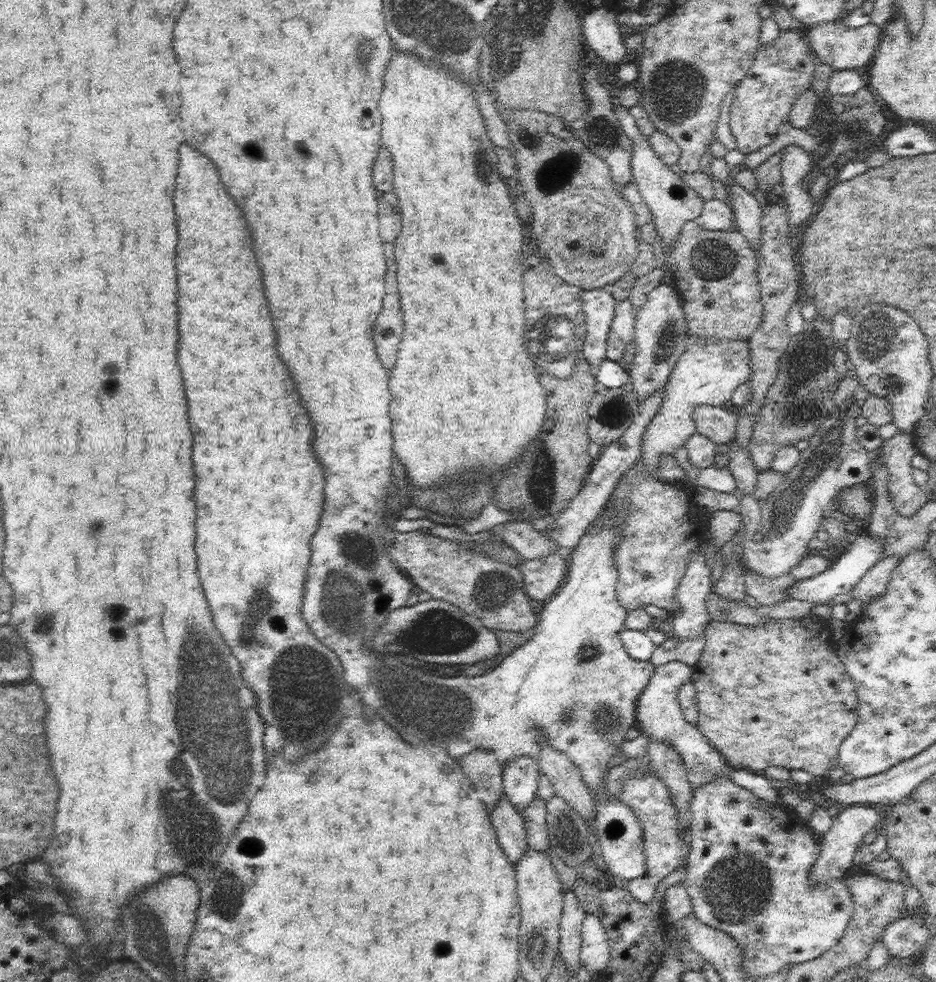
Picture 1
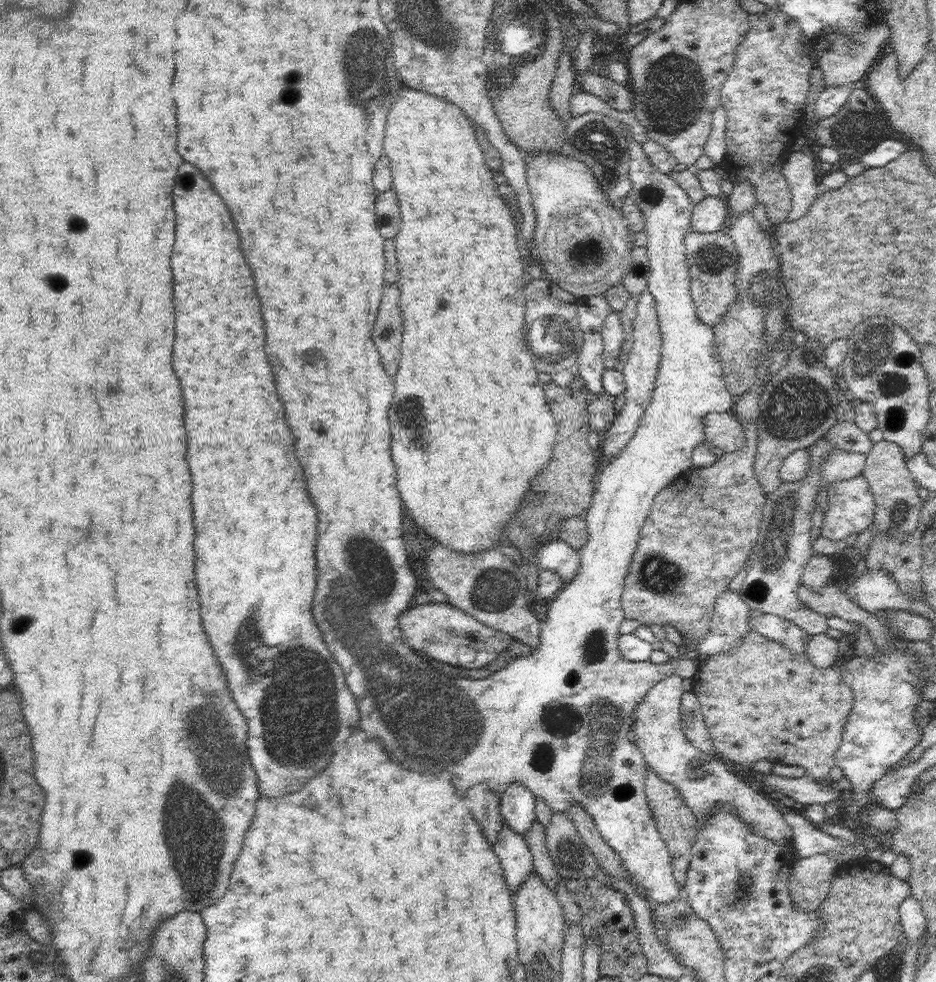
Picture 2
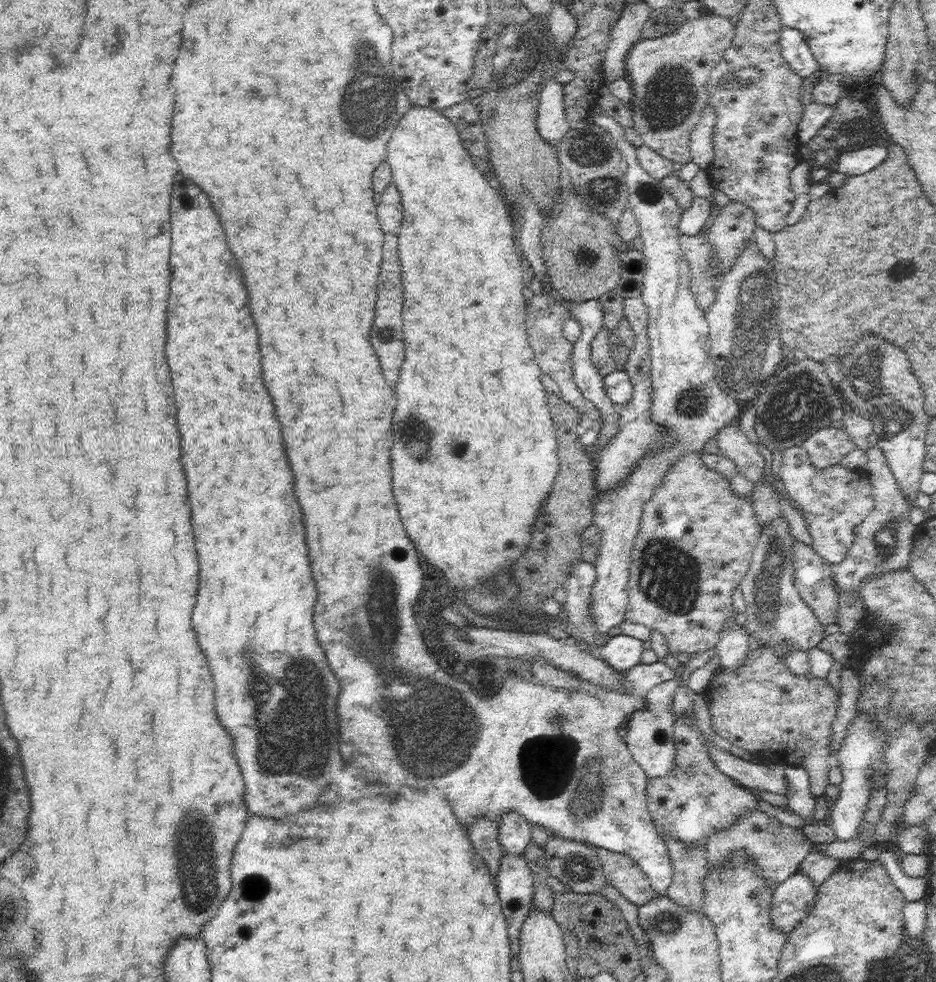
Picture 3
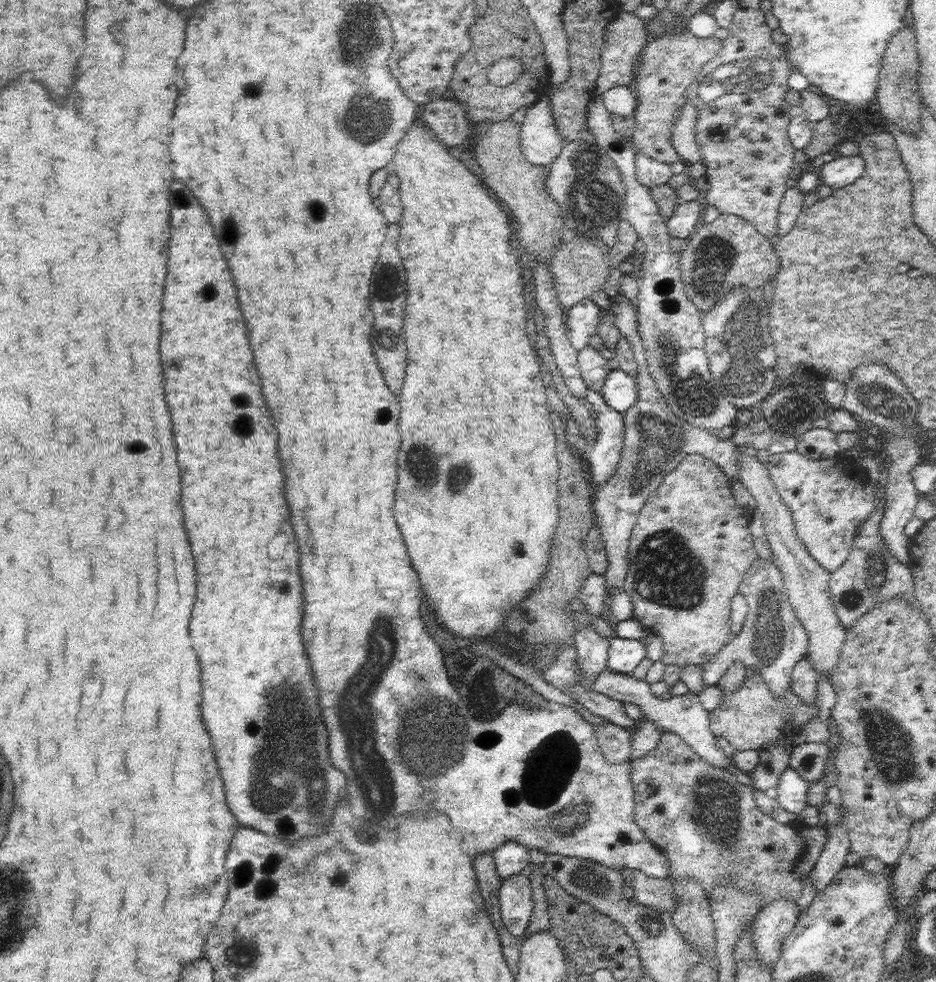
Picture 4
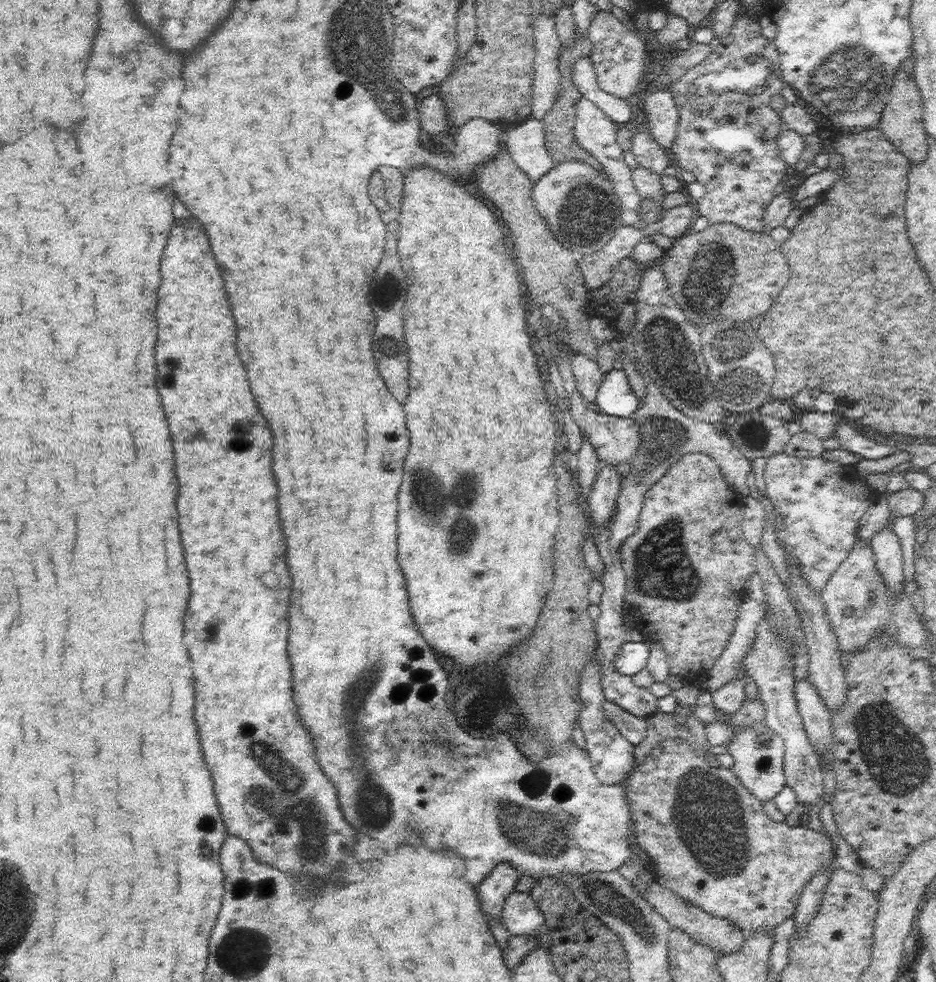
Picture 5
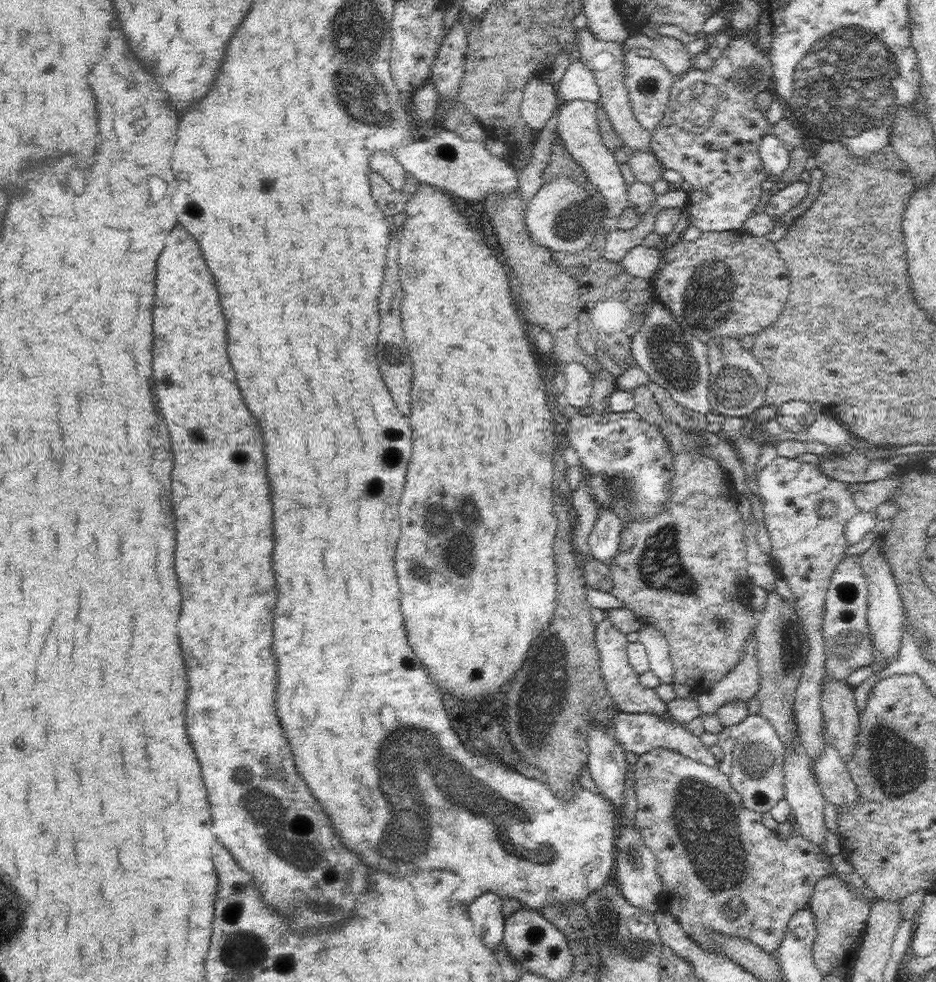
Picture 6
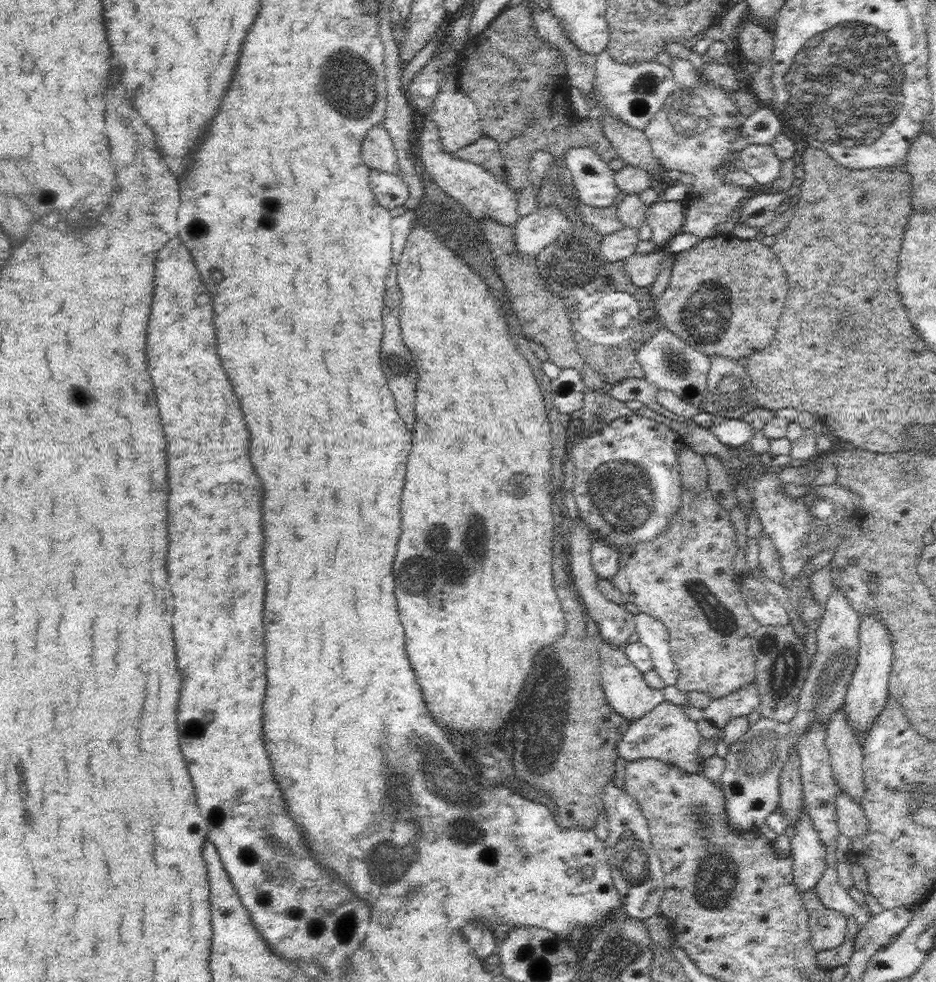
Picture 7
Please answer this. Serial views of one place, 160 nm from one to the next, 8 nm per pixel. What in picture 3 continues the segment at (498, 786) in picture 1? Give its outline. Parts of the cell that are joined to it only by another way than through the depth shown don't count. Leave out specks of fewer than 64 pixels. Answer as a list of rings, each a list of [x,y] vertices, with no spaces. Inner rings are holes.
[[[479,816],[474,823],[468,825],[467,833],[478,854],[488,864],[491,876],[495,881],[500,870],[500,863],[505,854],[500,841],[498,840],[499,824],[487,816]]]

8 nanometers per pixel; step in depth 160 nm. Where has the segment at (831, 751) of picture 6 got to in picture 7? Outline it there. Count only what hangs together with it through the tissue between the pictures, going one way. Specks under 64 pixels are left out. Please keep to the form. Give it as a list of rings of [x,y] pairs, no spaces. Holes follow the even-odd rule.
[[[841,788],[835,803],[839,832],[850,840],[864,837],[868,833],[869,822],[860,803]]]

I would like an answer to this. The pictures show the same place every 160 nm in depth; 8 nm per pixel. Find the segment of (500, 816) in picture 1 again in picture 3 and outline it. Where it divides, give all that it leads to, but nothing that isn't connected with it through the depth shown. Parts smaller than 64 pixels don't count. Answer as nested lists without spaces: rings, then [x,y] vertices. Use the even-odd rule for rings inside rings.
[[[504,854],[495,882],[512,942],[512,956],[518,955],[520,931],[531,911],[534,890],[532,873],[523,855]]]

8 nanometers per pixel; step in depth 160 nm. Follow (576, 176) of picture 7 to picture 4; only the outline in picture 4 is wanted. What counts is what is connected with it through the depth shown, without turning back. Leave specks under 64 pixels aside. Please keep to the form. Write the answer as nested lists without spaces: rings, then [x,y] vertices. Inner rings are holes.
[[[595,94],[587,107],[588,127],[591,132],[590,139],[595,141],[608,154],[609,158],[616,163],[625,186],[625,218],[632,224],[639,237],[640,244],[644,246],[644,252],[640,257],[640,267],[643,275],[639,280],[636,309],[639,335],[646,350],[645,357],[649,373],[655,380],[661,395],[666,399],[669,408],[678,418],[682,418],[694,426],[717,432],[724,426],[732,424],[740,410],[721,394],[719,387],[714,383],[710,364],[706,357],[706,338],[701,323],[702,312],[688,300],[688,295],[684,293],[678,254],[674,253],[672,245],[670,245],[671,235],[668,222],[664,221],[664,218],[658,213],[658,205],[654,202],[650,189],[638,182],[634,144],[628,138],[616,132],[613,127],[612,114],[604,107],[602,96]]]

